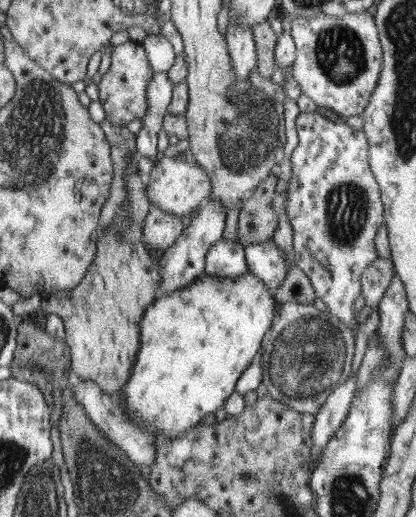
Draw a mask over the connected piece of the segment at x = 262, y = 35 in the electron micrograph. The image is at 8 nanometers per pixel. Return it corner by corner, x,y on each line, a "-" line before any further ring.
268,21
255,24
252,28
252,35
256,42
256,53
258,72
264,77
271,77
275,72
275,47
277,35
271,29

